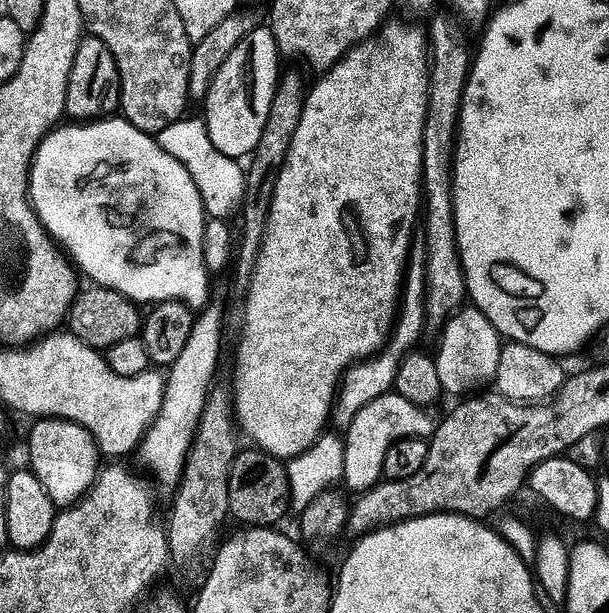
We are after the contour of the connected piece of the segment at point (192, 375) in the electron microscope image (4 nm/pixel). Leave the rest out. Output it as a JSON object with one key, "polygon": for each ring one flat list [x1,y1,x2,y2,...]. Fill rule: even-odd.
{"polygon":[[213,302,194,319,191,338,187,338,183,354,179,354,173,367,168,369,161,413,157,415,157,421,153,423,140,446,139,457,145,463,146,470,170,490,178,487,185,473,185,463,197,437,197,427,203,418,203,410,215,388,213,379,216,378,217,367,221,364,221,343,224,340,225,312]]}

